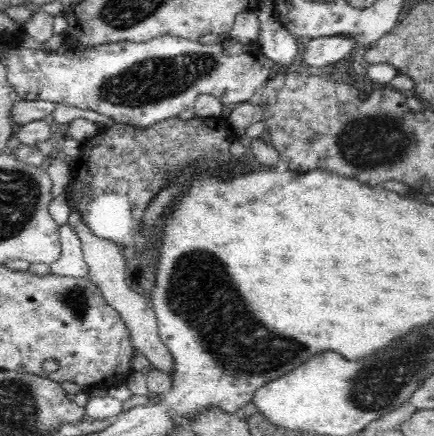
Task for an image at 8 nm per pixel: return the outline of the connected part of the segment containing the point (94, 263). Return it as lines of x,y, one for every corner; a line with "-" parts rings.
78,212
70,214
69,223
74,233
80,238
84,257
89,267
87,277
102,291
108,305
115,308
116,312
120,314
120,318
126,324
128,335
130,335
134,353
140,353
140,355
146,357
153,369
157,368
158,370
172,373
174,370
172,354
168,346
161,341
157,326
157,317
152,305
146,302
146,298
142,297
142,294
132,291
126,283
126,255
124,255
120,246
108,239
96,236
86,226
86,223
84,223

